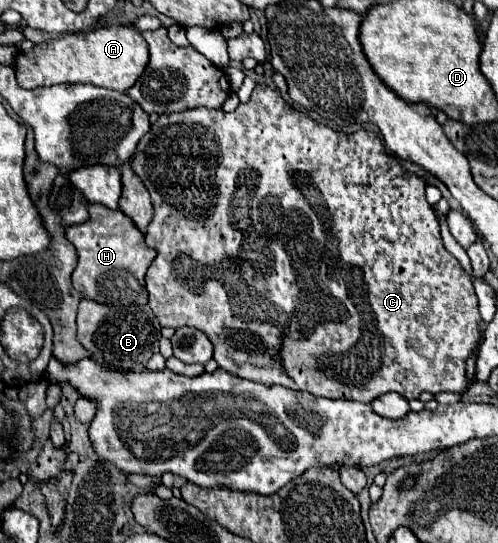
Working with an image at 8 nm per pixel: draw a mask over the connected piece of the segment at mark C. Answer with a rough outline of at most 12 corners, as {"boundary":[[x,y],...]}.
{"boundary":[[257,84],[145,134],[161,326],[465,390],[473,282],[375,132]]}

